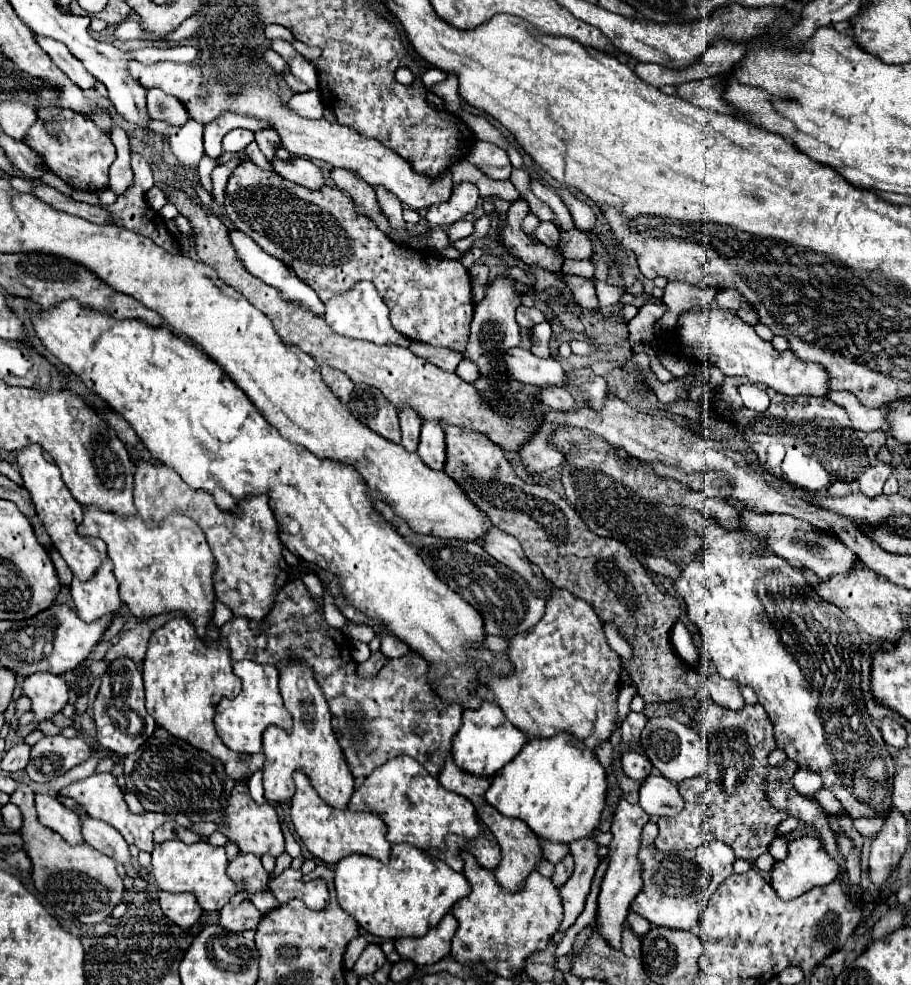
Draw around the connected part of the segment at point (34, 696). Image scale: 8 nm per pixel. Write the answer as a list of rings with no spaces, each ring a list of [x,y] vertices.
[[[34,673],[26,677],[22,683],[22,695],[32,701],[30,711],[34,713],[34,719],[16,729],[16,735],[20,739],[36,731],[42,721],[50,721],[68,703],[66,681],[52,673]]]

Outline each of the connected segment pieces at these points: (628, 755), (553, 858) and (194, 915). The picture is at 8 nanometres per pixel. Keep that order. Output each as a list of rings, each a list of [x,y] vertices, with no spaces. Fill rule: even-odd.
[[[626,751],[626,753],[622,755],[622,769],[624,769],[624,773],[626,773],[630,779],[642,783],[642,781],[650,775],[652,763],[650,763],[650,759],[648,759],[646,755],[642,755],[642,753]]]
[[[540,839],[540,843],[542,843],[542,853],[544,853],[544,857],[546,857],[552,865],[556,865],[558,861],[562,861],[562,857],[566,857],[566,853],[570,853],[568,845],[550,843],[550,841],[546,841],[546,839]]]
[[[160,891],[160,897],[158,897],[158,903],[160,903],[160,909],[164,911],[164,915],[174,921],[176,925],[180,927],[192,927],[200,915],[202,915],[202,909],[196,901],[196,897],[192,893],[166,893],[166,891]]]

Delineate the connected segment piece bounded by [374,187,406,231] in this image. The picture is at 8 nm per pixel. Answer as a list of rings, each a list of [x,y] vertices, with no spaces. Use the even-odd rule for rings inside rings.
[[[374,187],[374,191],[376,191],[378,205],[380,205],[382,213],[388,217],[392,229],[396,229],[396,231],[406,231],[406,223],[404,223],[404,219],[402,219],[402,203],[400,203],[390,191],[386,191],[386,189]]]

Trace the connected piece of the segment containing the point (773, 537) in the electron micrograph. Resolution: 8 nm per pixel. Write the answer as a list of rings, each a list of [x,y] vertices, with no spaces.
[[[736,503],[736,507],[742,513],[742,527],[748,533],[762,539],[772,553],[790,561],[790,565],[794,565],[794,567],[812,569],[816,575],[826,577],[826,575],[834,575],[834,573],[848,573],[856,565],[854,553],[850,553],[848,547],[844,547],[836,537],[832,537],[828,533],[822,533],[822,531],[816,531],[806,521],[794,519],[794,517],[784,517],[784,515],[754,513],[754,511],[744,509],[740,503]]]

